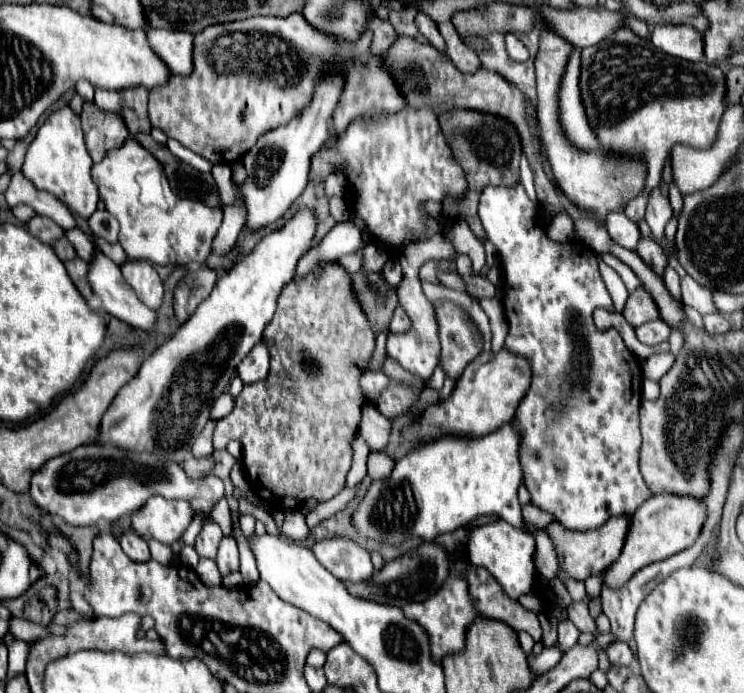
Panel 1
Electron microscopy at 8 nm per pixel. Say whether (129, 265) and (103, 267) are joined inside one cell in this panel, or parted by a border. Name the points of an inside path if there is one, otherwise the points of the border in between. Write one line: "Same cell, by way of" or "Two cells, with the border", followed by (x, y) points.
Two cells, with the border (121, 265), (125, 281), (131, 286), (131, 289), (134, 289), (138, 298), (146, 306), (149, 306), (150, 310), (157, 311)

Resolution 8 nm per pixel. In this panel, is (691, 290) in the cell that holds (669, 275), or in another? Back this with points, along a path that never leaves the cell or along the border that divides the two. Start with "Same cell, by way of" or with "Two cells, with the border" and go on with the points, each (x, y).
Two cells, with the border (669, 265), (680, 275), (681, 302)

